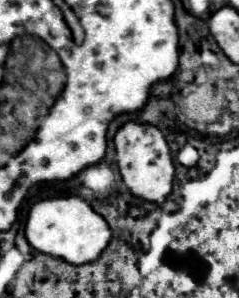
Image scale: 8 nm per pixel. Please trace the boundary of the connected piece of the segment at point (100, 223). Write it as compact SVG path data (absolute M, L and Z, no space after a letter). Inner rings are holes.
M59 196L43 198L31 206L25 236L29 244L39 252L55 258L65 258L69 264L87 264L97 260L97 256L109 244L111 230L103 216L99 216L81 196Z

